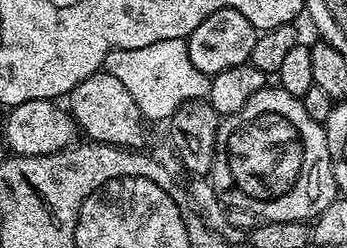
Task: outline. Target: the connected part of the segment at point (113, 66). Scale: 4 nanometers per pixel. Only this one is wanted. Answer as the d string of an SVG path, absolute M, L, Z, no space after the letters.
M184 39L159 41L142 49L113 50L105 58L103 69L123 81L139 105L142 116L149 121L168 120L188 100L205 99L210 93L211 77L194 68L189 44Z

